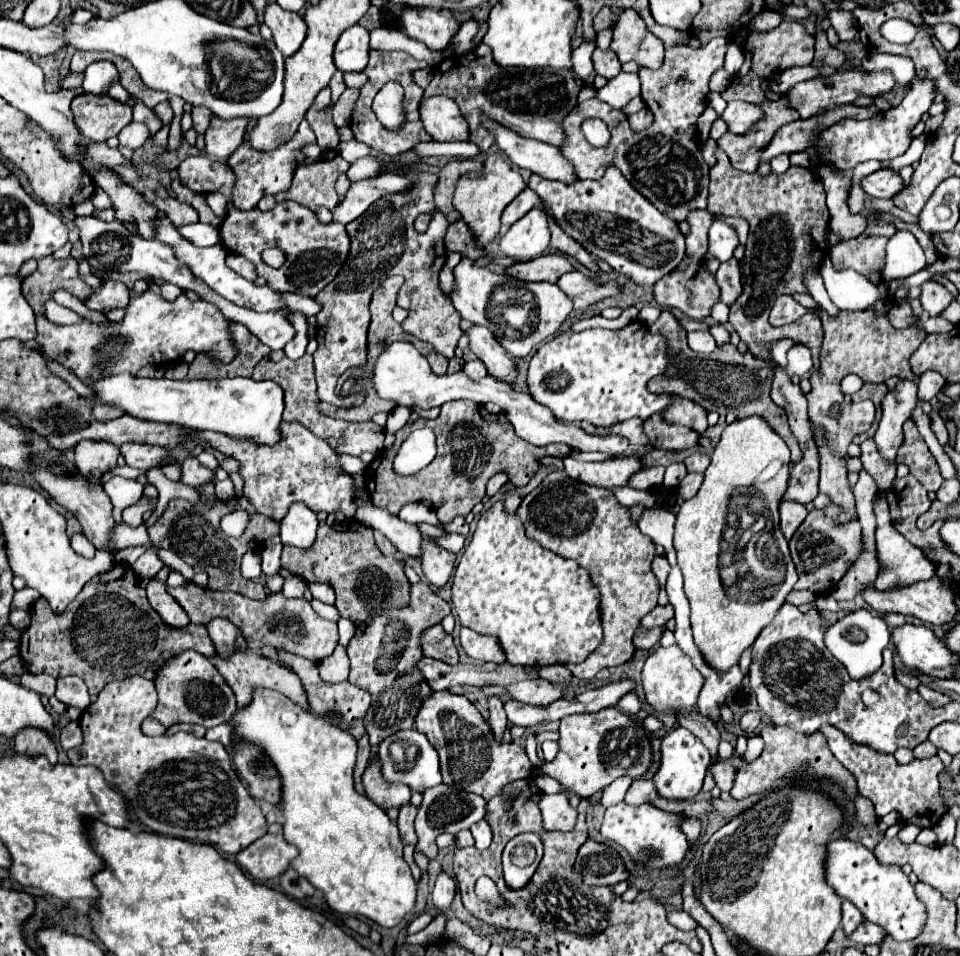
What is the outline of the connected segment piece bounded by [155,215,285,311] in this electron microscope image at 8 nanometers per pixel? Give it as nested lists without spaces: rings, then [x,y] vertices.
[[[165,215],[159,217],[159,223],[155,223],[155,239],[161,241],[161,243],[167,243],[175,257],[179,259],[179,263],[187,265],[191,269],[191,273],[205,281],[215,293],[219,293],[221,297],[237,303],[237,305],[243,305],[243,307],[249,307],[249,309],[255,309],[255,311],[271,311],[271,309],[281,309],[285,307],[285,303],[277,297],[275,291],[271,291],[267,285],[265,287],[257,287],[255,283],[235,275],[235,271],[231,271],[225,263],[225,249],[221,245],[211,245],[211,247],[195,247],[193,243],[187,243],[181,235],[179,235],[179,229],[165,219]]]

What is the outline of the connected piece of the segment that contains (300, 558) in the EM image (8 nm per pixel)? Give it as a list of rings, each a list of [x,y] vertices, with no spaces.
[[[357,521],[337,523],[333,527],[321,525],[317,529],[317,541],[307,551],[283,547],[281,565],[305,581],[327,581],[337,595],[335,607],[341,617],[351,619],[355,625],[371,615],[379,615],[379,611],[405,607],[409,603],[411,583],[403,571],[403,563],[383,555],[373,541],[371,529]]]

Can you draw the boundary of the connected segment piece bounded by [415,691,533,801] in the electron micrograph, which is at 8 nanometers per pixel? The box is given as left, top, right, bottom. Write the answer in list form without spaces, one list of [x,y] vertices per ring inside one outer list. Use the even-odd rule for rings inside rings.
[[[439,691],[427,697],[415,717],[415,729],[427,735],[431,745],[437,749],[443,783],[459,791],[471,791],[489,801],[503,785],[531,775],[533,765],[525,749],[515,743],[495,743],[489,725],[475,705],[463,695]]]

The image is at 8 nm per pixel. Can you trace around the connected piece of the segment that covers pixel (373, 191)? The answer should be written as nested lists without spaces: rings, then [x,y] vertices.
[[[385,173],[373,179],[351,183],[349,191],[345,193],[345,199],[337,203],[333,209],[333,221],[347,225],[357,217],[361,217],[369,209],[369,205],[375,203],[379,197],[387,193],[401,193],[409,185],[411,185],[411,179],[397,173]]]

